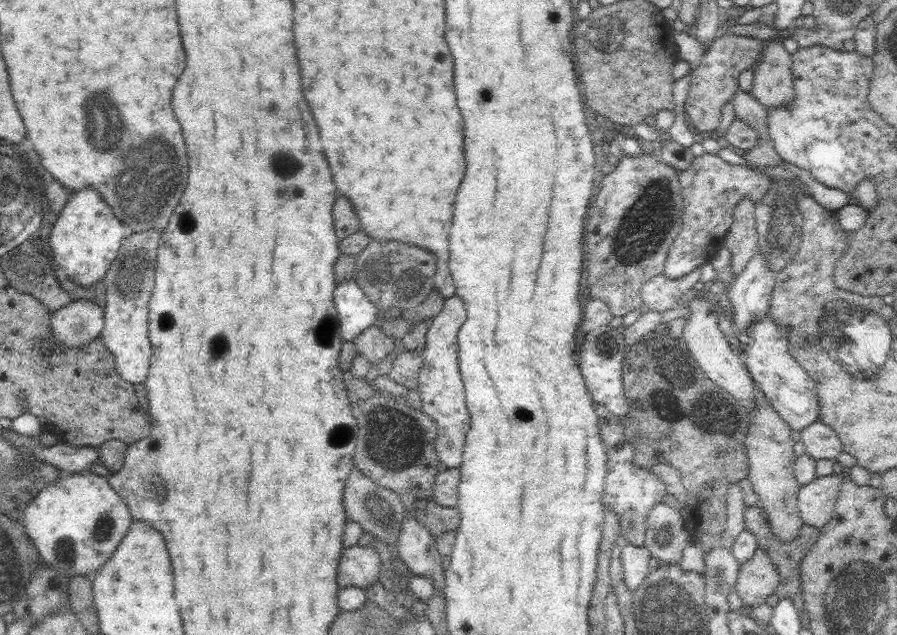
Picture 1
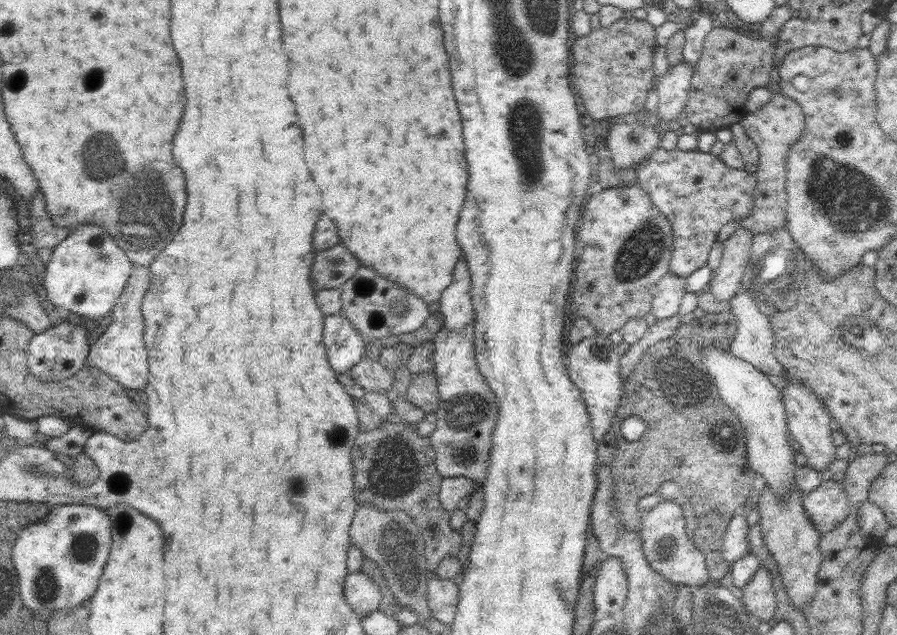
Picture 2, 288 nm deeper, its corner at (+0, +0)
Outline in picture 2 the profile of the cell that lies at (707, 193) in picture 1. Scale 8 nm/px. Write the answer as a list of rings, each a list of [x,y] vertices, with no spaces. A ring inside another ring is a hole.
[[[653,150],[635,170],[637,186],[649,196],[651,206],[661,212],[671,224],[673,246],[669,272],[687,278],[701,266],[707,266],[709,252],[719,238],[719,232],[729,222],[739,222],[749,216],[753,208],[755,174],[727,168],[711,152],[683,150]]]

